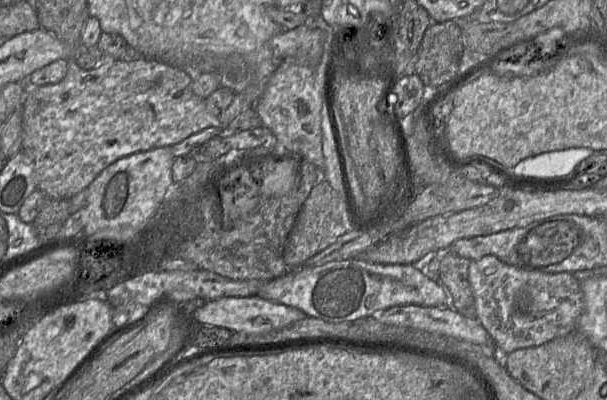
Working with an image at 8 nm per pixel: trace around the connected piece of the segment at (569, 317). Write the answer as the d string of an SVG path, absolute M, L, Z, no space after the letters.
M486 255L471 260L469 281L478 320L503 354L539 346L575 331L585 308L580 280L569 272L528 271Z

